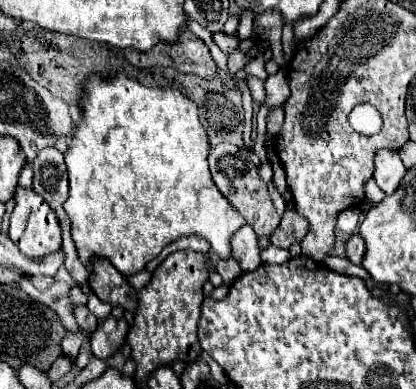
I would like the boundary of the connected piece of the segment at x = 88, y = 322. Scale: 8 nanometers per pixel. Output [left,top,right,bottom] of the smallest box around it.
[74,307,98,335]

